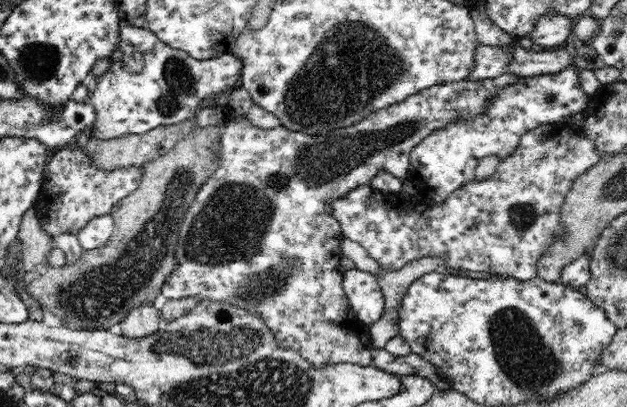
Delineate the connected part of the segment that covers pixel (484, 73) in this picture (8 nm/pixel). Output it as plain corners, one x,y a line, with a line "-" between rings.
514,43
510,47
490,47
480,44
474,52
474,69
466,79
484,80
507,72
507,63

